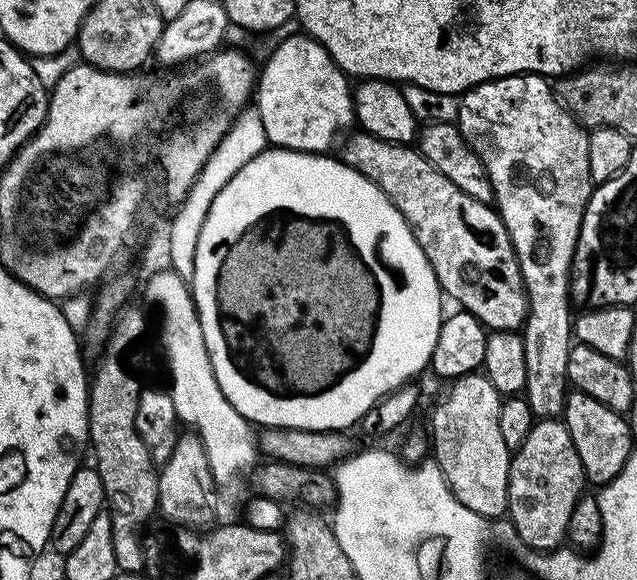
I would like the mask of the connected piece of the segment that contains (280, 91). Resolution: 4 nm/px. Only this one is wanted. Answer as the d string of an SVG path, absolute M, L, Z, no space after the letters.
M306 33L281 41L271 53L263 71L261 67L258 72L257 86L253 92L253 107L261 117L268 144L284 151L330 152L330 147L334 148L340 138L339 131L346 132L346 127L356 122L353 87L347 84L350 83L348 76L335 64L333 57L329 57L327 50Z

